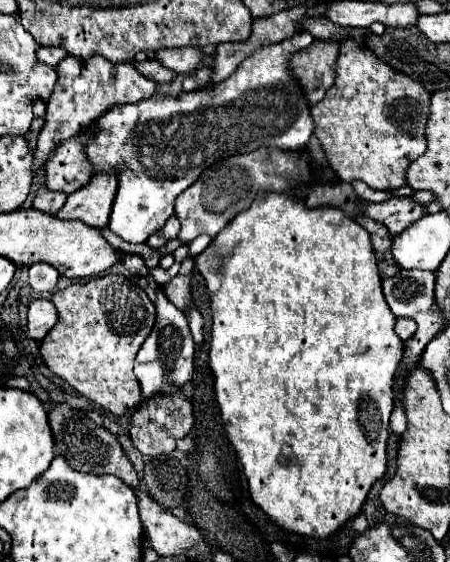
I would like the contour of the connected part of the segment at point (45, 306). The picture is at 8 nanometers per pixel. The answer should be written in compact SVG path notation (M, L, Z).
M34 299L28 304L28 335L36 341L58 323L58 311L48 299Z

